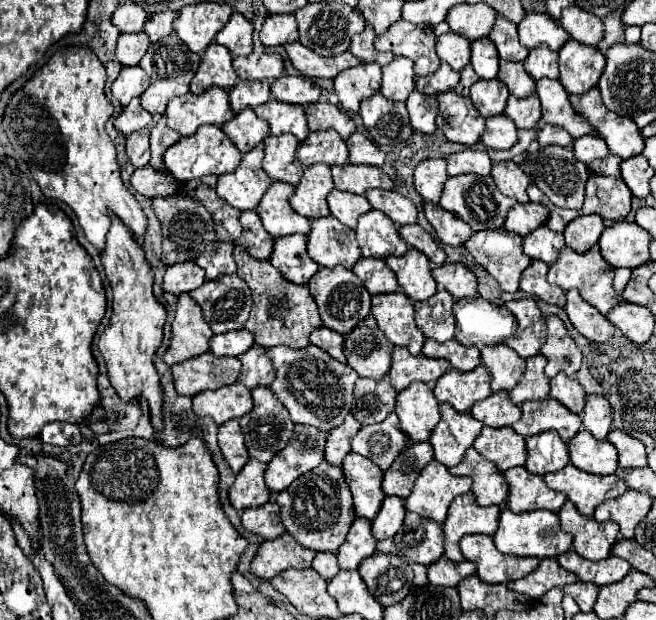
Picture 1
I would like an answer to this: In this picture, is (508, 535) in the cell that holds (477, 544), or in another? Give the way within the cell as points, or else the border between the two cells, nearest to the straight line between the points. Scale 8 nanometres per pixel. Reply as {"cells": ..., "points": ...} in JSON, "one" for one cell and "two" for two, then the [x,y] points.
{"cells":"two","points":[[493,537],[496,548],[498,548],[498,550],[502,552],[502,554],[517,557],[536,557],[539,558],[541,561]]}

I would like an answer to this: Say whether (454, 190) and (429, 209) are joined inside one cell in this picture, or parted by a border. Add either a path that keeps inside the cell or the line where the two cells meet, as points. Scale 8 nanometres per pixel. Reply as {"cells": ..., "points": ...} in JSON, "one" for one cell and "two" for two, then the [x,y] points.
{"cells":"two","points":[[439,204],[444,210],[464,220],[473,232]]}

